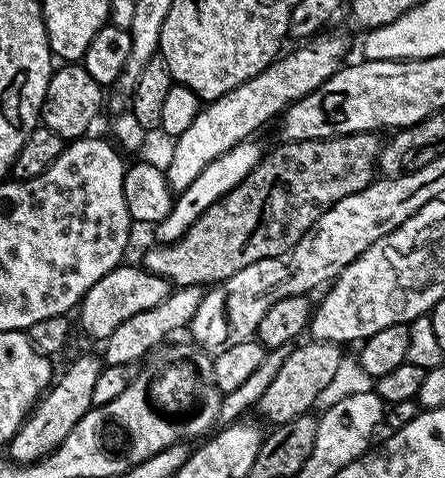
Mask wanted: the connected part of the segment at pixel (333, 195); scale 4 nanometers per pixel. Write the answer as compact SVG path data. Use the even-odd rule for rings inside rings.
M353 133L343 137L323 137L320 141L282 141L259 160L258 166L239 185L232 187L188 231L171 245L154 243L154 246L140 260L141 268L152 275L160 275L171 286L200 285L213 287L219 281L226 281L236 271L244 271L248 263L260 263L260 259L272 259L284 255L303 235L311 229L340 199L356 195L375 180L380 148L378 133Z

